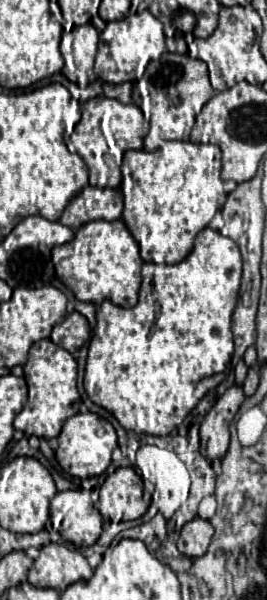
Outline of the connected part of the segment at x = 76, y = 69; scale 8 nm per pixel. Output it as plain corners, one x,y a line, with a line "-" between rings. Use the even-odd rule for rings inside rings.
87,23
63,33
60,51
64,59
62,69
66,78
80,87
86,87
96,79
95,55
99,45
99,31

